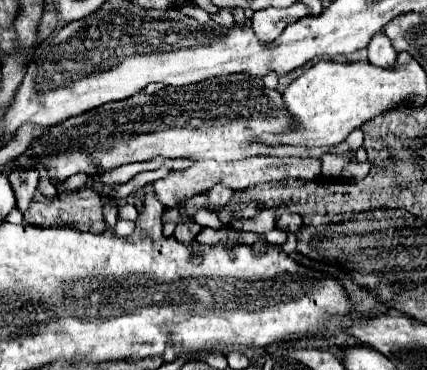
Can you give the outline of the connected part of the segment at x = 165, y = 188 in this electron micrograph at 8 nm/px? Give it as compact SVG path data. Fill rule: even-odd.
M251 156L243 160L231 160L231 162L215 162L215 160L201 160L185 170L171 170L165 178L155 180L151 184L145 184L141 188L133 190L135 202L145 202L145 188L153 186L155 198L163 206L179 206L187 202L189 198L211 190L215 184L223 184L231 190L245 190L249 186L261 184L261 182L275 182L275 180L287 180L287 178L301 178L301 180L313 180L321 176L321 160L319 158L277 158L277 156Z

